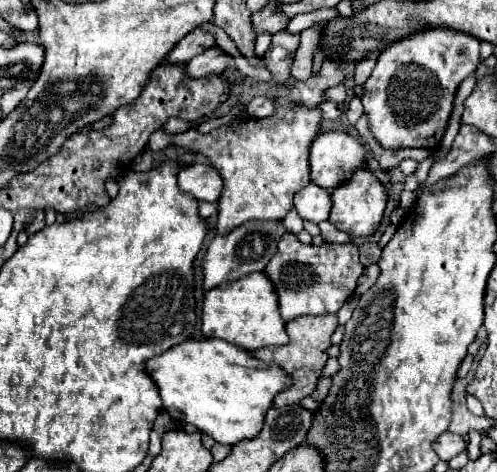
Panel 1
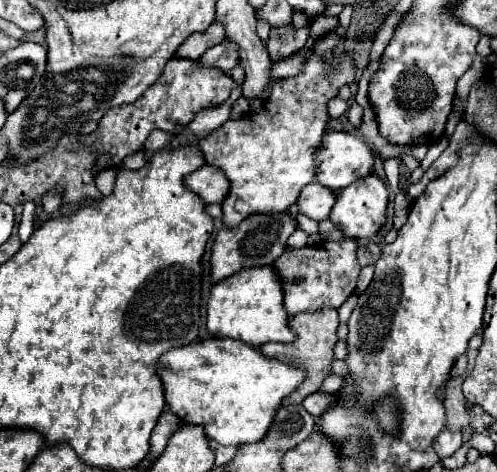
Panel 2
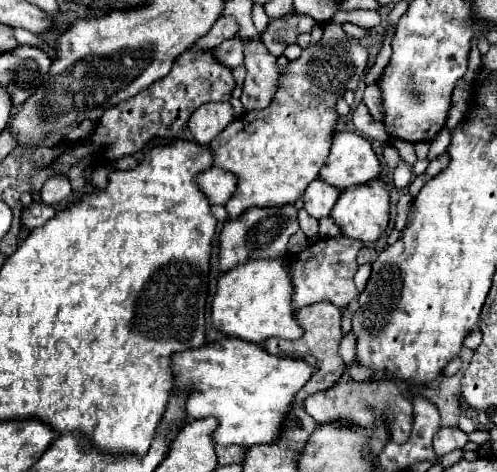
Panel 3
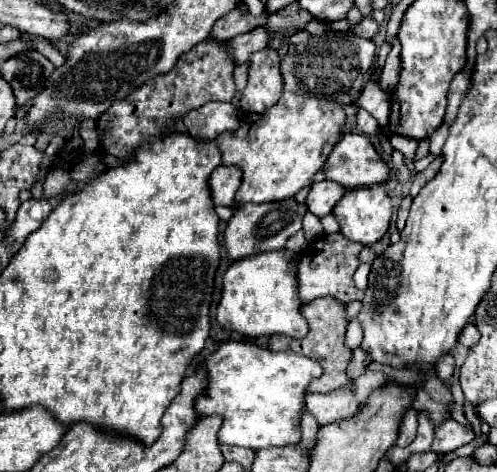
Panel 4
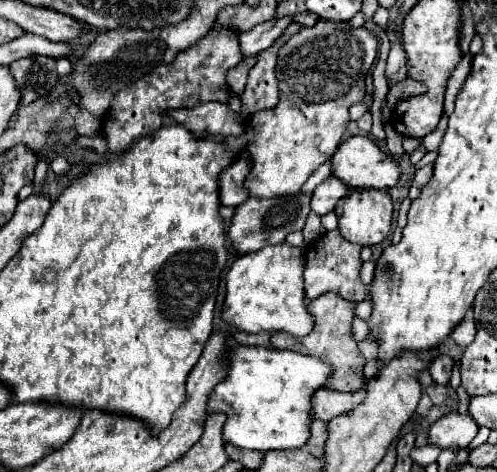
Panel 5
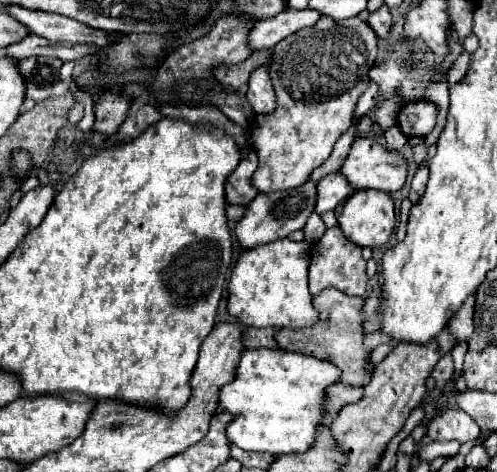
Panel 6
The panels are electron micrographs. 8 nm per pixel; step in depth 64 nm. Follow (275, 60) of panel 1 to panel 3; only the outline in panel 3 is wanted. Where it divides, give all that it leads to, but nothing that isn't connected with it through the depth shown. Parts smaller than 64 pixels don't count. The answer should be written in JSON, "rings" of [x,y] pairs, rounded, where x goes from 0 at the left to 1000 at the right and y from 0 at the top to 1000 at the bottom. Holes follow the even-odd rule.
{"rings":[[[588,30],[575,34],[571,42],[551,42],[539,51],[539,64],[527,76],[527,89],[535,93],[539,110],[551,119],[567,119],[571,106],[584,93],[596,93],[604,72],[620,72],[636,47],[624,34],[604,34]]]}

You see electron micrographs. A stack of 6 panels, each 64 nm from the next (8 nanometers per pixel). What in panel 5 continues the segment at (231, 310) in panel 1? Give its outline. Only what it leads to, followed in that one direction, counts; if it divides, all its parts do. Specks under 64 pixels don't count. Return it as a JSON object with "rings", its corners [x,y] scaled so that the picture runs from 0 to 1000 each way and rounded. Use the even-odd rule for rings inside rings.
{"rings":[[[579,517],[539,521],[511,538],[479,542],[455,581],[455,631],[447,648],[447,678],[499,708],[519,703],[579,703],[596,716],[620,712],[628,699],[628,669],[612,644],[612,530]]]}

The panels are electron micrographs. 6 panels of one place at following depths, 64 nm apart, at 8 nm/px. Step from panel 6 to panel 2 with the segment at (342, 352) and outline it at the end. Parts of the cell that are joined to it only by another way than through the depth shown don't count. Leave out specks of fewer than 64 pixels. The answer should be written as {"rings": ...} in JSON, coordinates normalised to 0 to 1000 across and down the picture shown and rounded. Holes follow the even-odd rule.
{"rings":[[[652,653],[644,661],[608,661],[604,669],[592,669],[584,674],[584,699],[596,708],[596,720],[584,725],[584,729],[539,729],[539,733],[527,733],[523,746],[535,754],[535,758],[555,758],[563,767],[600,767],[600,775],[608,775],[616,784],[616,801],[612,809],[584,835],[567,847],[567,860],[579,860],[579,856],[604,856],[616,839],[632,835],[648,805],[664,792],[664,767],[672,763],[672,750],[668,750],[668,737],[676,729],[676,699],[680,699],[680,661],[676,657],[664,657],[664,653]]]}

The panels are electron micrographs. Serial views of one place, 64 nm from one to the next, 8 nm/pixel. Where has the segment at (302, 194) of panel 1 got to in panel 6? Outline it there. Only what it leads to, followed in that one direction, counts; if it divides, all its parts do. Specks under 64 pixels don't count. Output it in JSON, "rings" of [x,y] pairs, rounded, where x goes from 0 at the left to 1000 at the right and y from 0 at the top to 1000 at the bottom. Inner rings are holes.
{"rings":[[[684,364],[660,369],[640,386],[640,411],[636,411],[636,453],[652,453],[660,445],[672,445],[688,424],[696,424],[708,411],[708,394],[692,381]]]}

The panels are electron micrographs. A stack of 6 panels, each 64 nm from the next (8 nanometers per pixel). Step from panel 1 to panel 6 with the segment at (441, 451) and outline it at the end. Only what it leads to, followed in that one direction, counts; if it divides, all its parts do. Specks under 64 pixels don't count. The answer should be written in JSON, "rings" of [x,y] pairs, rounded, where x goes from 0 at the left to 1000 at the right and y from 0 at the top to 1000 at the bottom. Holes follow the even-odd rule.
{"rings":[[[897,864],[861,903],[861,928],[877,936],[922,932],[926,941],[958,932],[966,919],[962,898],[926,864]]]}

